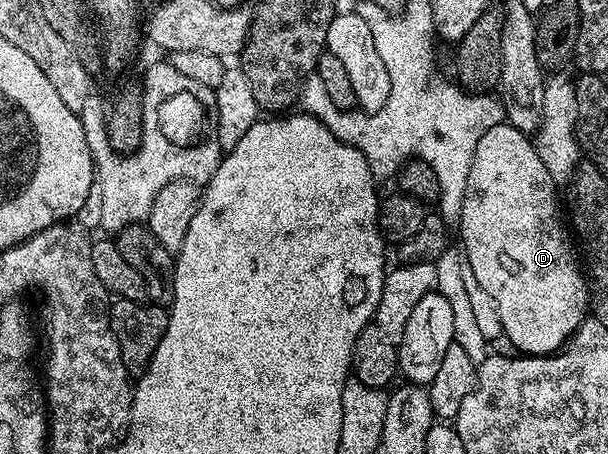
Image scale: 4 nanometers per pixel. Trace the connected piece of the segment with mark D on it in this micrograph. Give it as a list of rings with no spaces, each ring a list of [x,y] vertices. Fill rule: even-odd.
[[[506,121],[487,129],[487,133],[483,133],[483,137],[479,137],[479,145],[475,145],[475,157],[471,161],[471,173],[467,173],[467,193],[463,197],[463,209],[459,224],[462,243],[460,246],[463,248],[468,274],[473,275],[476,281],[479,281],[479,285],[483,287],[487,297],[491,297],[495,303],[504,334],[515,343],[521,353],[527,355],[551,355],[558,349],[564,348],[570,336],[587,318],[587,308],[589,307],[587,279],[583,274],[582,264],[575,254],[574,244],[567,234],[562,212],[561,215],[557,212],[557,191],[559,191],[558,184],[553,183],[550,173],[547,173],[547,168],[543,165],[542,158],[536,152],[534,140],[529,138],[526,132],[515,129]]]

